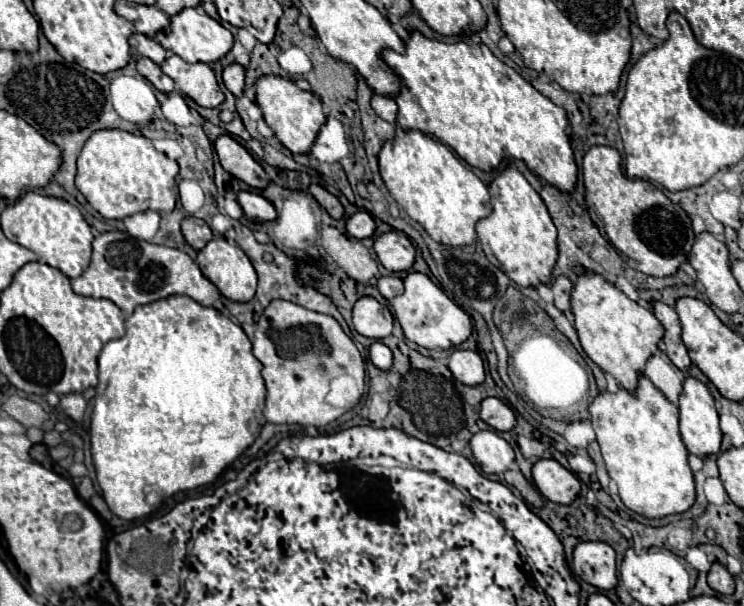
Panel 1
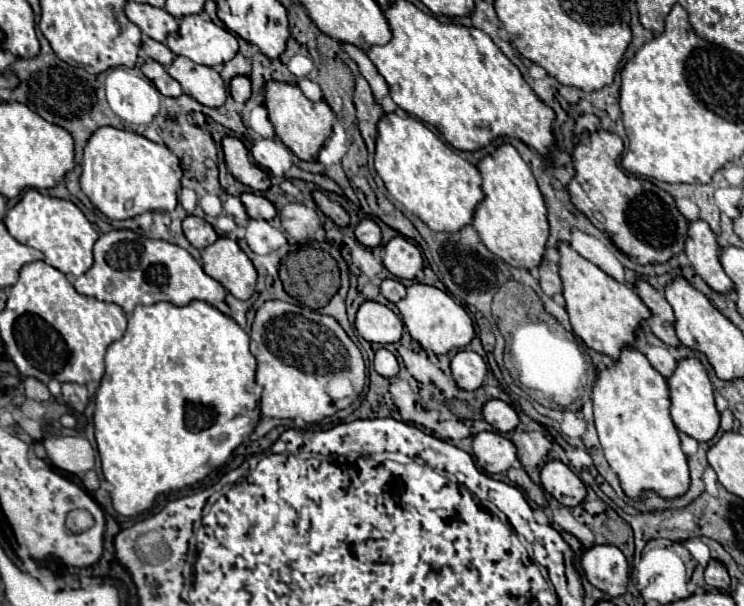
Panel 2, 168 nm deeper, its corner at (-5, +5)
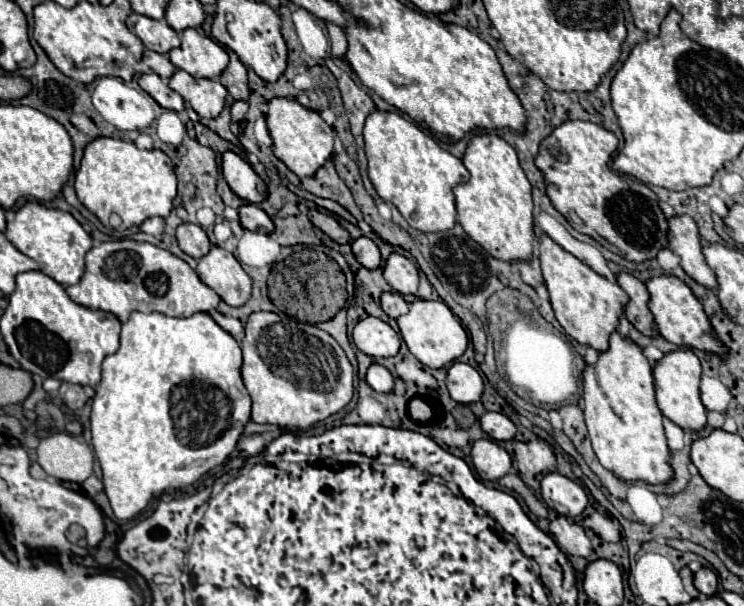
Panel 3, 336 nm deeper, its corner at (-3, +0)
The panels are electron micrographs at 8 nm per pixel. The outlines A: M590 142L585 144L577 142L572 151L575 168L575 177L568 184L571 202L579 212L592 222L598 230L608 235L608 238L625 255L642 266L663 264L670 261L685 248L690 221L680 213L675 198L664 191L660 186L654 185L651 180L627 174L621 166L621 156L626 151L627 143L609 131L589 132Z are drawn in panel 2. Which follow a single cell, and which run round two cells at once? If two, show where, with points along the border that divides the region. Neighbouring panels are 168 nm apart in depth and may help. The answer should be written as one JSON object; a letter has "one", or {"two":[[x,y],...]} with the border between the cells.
{"A":"one"}

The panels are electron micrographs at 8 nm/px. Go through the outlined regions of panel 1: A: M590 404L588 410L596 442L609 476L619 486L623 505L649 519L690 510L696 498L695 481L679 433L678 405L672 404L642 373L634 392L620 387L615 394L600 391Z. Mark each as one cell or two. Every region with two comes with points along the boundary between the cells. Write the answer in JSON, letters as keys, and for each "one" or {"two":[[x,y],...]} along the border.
{"A":"one"}

